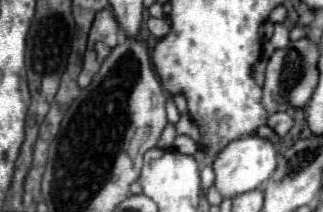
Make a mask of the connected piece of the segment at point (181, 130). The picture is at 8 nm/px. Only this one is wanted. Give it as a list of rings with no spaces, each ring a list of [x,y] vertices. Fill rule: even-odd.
[[[181,115],[181,119],[179,119],[179,123],[177,123],[175,129],[177,129],[177,135],[185,135],[185,137],[193,139],[199,145],[201,135],[199,135],[199,129],[197,129],[197,125],[193,123],[193,119],[189,115]]]

